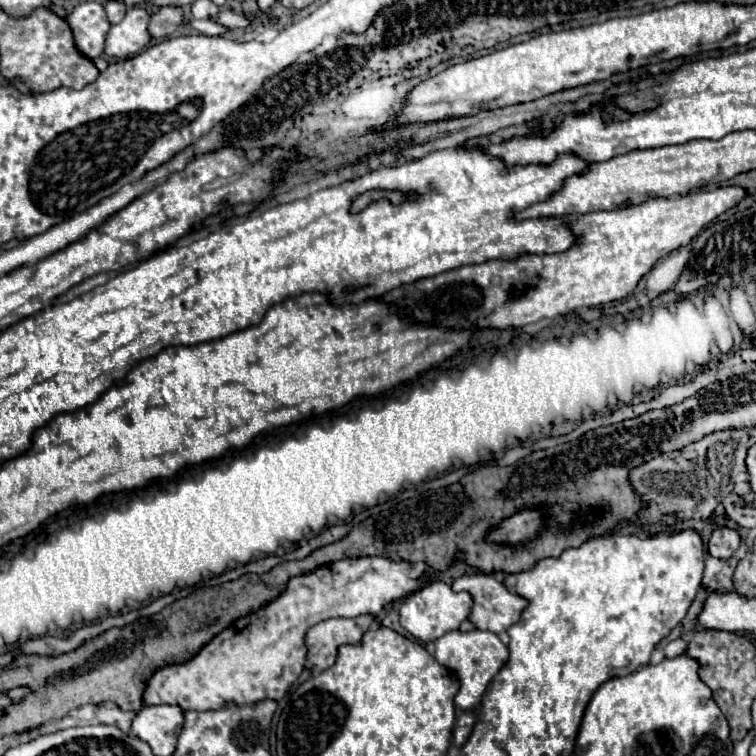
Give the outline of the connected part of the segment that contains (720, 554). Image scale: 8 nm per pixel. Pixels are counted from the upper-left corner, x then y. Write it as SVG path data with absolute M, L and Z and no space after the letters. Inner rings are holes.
M720 526L712 532L712 536L708 540L708 552L716 558L726 560L738 550L738 544L740 544L740 534L732 528Z

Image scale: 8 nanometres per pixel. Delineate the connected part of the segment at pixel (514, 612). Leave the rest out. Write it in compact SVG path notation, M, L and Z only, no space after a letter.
M472 574L472 576L460 576L454 580L452 584L454 592L468 592L474 600L472 612L468 616L468 620L478 628L478 630L490 630L494 634L504 634L512 624L516 624L516 620L520 620L522 610L526 608L526 600L518 594L512 594L506 590L506 586L502 582L496 582L490 574Z

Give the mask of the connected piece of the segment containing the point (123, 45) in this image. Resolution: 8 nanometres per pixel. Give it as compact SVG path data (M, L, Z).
M144 6L130 8L124 20L108 30L104 54L114 58L130 58L144 50L152 42L152 36L148 36L148 20L150 14L144 10Z

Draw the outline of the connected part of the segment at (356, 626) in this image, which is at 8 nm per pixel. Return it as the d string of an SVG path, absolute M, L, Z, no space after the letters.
M372 616L358 618L328 618L312 626L306 636L306 660L312 670L322 672L336 660L336 650L342 644L360 644L362 634L370 628Z

